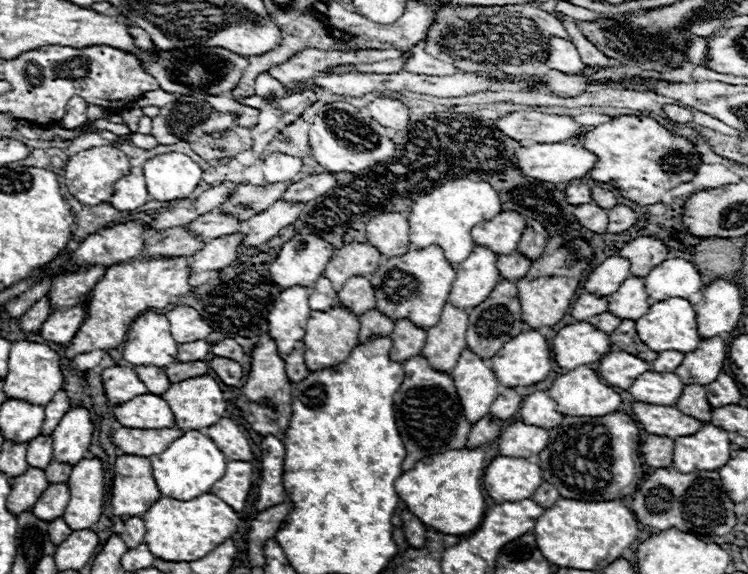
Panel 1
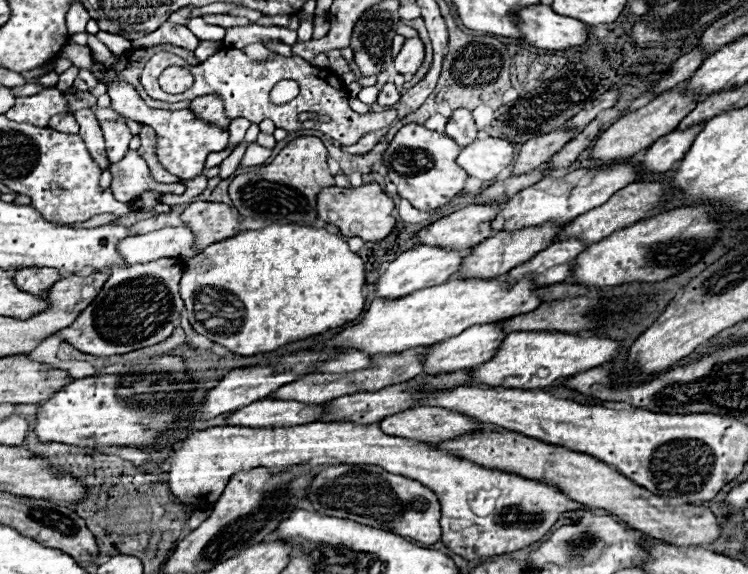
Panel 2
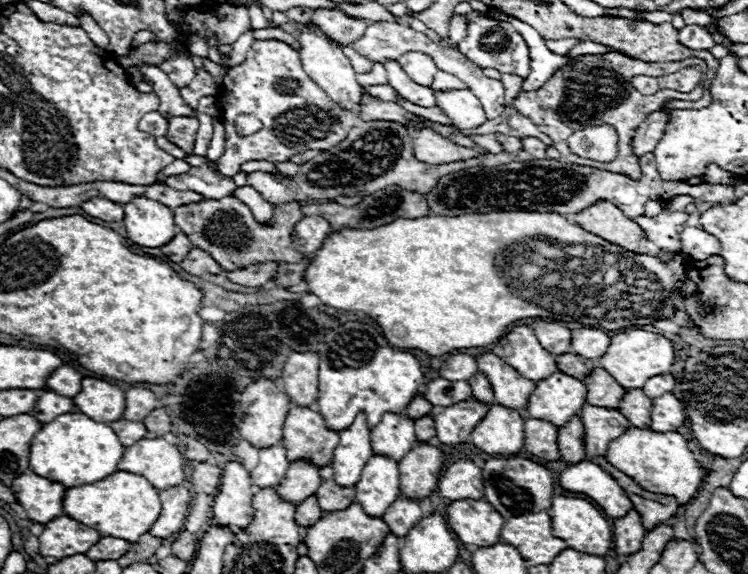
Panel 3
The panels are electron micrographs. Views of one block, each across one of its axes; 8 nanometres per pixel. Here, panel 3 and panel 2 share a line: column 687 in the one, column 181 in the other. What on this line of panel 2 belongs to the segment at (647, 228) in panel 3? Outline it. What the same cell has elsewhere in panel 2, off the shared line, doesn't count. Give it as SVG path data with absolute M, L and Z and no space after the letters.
M192 202L182 214L182 222L194 234L192 248L206 248L216 240L224 240L240 232L240 220L232 214L232 208L222 202Z

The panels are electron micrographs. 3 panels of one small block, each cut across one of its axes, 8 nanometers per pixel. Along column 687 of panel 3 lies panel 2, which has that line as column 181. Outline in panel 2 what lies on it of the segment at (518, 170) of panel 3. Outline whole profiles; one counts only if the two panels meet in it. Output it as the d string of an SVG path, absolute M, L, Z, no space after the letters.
M128 150L124 160L110 164L112 174L112 194L120 202L132 202L140 198L144 192L158 192L158 194L184 194L184 184L160 184L152 178L148 164L136 150Z

